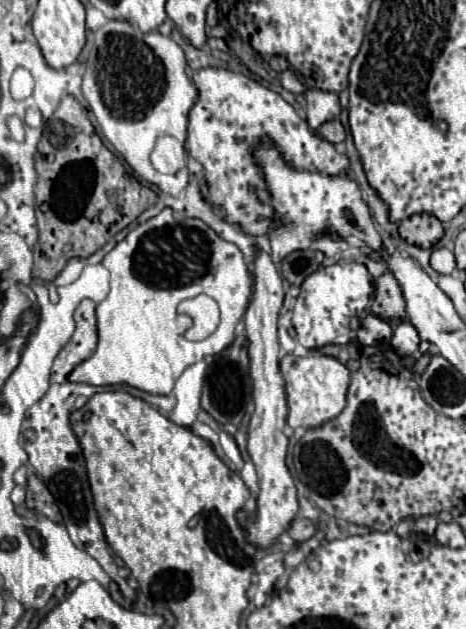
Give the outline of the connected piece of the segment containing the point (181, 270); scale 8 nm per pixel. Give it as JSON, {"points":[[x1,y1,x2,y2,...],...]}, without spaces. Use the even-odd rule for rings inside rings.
{"points":[[165,207,157,217,137,225,129,235,119,241,103,259,103,265,111,273,111,291,97,305,97,327,99,343,95,353,79,363,69,375,75,383,87,385,131,385,147,393,169,395,177,377,193,363,201,361,205,355,219,355,235,341,235,325,243,319,251,295,253,295,253,271,243,259,243,253,233,243,219,239,219,235,199,219,175,221,169,207],[197,295,209,295,217,301,221,309,221,323,213,335,203,341,189,341,183,333,189,329,189,319,177,311,177,305,185,299]]}

